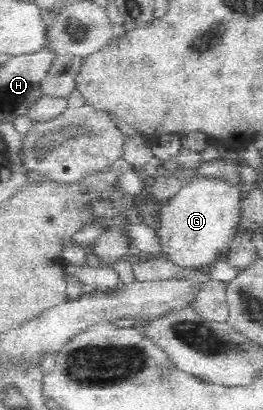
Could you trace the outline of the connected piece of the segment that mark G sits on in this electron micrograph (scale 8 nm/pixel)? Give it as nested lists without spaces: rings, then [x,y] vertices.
[[[209,177],[194,178],[191,182],[181,187],[169,202],[161,207],[159,229],[156,230],[160,252],[175,266],[194,269],[198,273],[211,267],[224,257],[229,249],[234,230],[240,222],[241,198],[238,185],[227,184],[222,180],[213,180]]]

